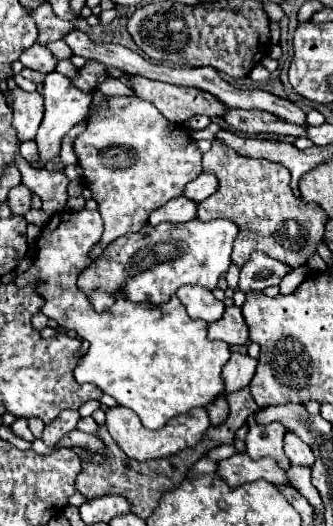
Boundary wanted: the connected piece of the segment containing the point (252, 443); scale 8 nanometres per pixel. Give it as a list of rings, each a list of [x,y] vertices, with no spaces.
[[[272,422],[268,426],[250,424],[250,432],[246,436],[246,454],[252,460],[270,456],[284,470],[288,470],[290,462],[288,462],[288,456],[282,450],[282,438],[284,438],[284,434],[286,434],[286,430],[284,430],[284,426],[280,426],[280,422]]]

